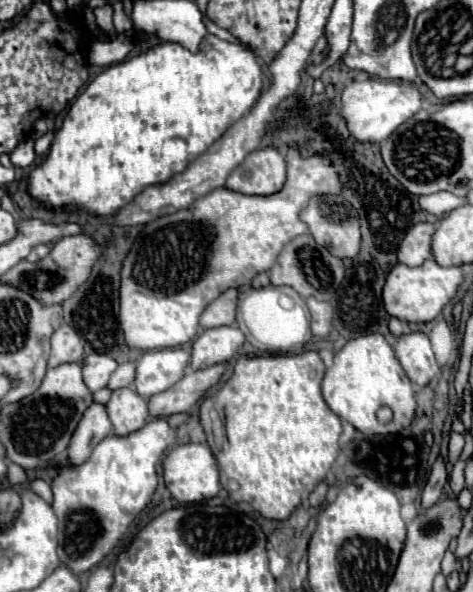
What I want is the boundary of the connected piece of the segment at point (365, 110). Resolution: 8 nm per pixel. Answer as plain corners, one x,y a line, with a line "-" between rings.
378,79
352,81
342,91
342,117
346,119
350,133
358,141
380,143
386,137
390,137
390,133
394,133
398,125
406,123
414,113
418,113
422,109
422,101
424,101
422,93
410,83

